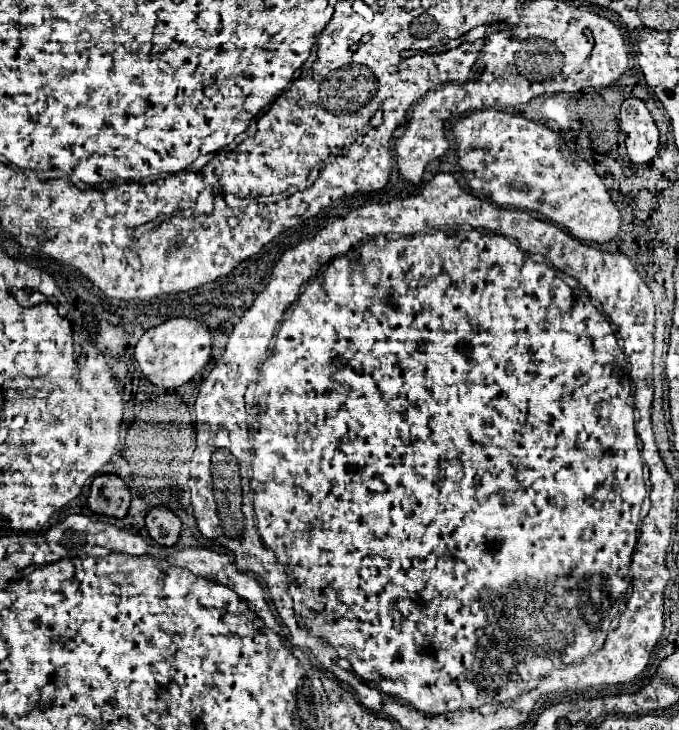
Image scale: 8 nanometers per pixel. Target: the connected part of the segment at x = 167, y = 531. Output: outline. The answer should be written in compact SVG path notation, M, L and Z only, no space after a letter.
M164 506L152 508L146 514L146 530L152 536L152 540L160 546L174 546L178 542L180 528L180 518Z

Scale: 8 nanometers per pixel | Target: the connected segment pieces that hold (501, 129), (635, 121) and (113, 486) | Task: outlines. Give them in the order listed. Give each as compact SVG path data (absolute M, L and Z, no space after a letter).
M478 110L456 120L452 134L458 142L458 166L472 192L490 198L498 206L512 206L518 210L532 210L546 220L556 222L560 228L574 234L582 242L608 244L616 240L622 224L620 210L614 206L602 178L586 160L572 160L558 152L559 136L548 126L514 116L502 110Z
M624 100L620 128L626 134L626 150L634 164L646 164L658 154L658 128L642 100Z
M104 474L104 476L96 476L92 482L88 506L94 514L124 518L128 514L130 500L132 494L122 478L114 474Z

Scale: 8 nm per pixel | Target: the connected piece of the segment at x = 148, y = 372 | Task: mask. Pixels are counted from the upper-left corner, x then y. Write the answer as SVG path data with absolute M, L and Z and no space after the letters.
M172 318L156 328L150 328L134 348L134 358L140 364L144 376L158 388L174 390L190 382L210 362L212 340L206 324L194 318Z

